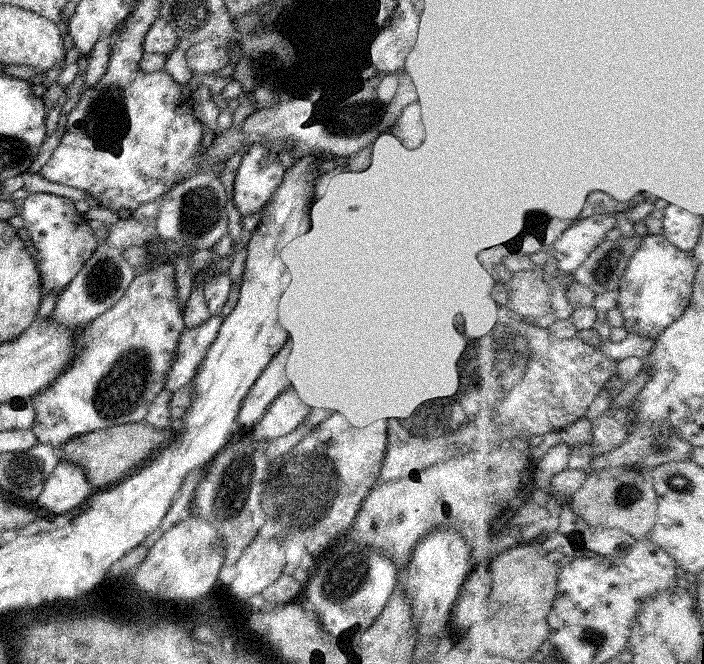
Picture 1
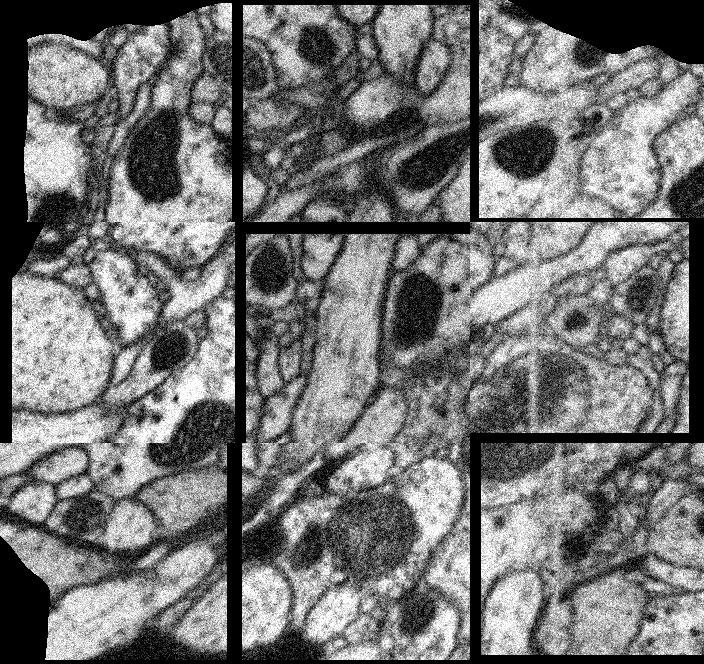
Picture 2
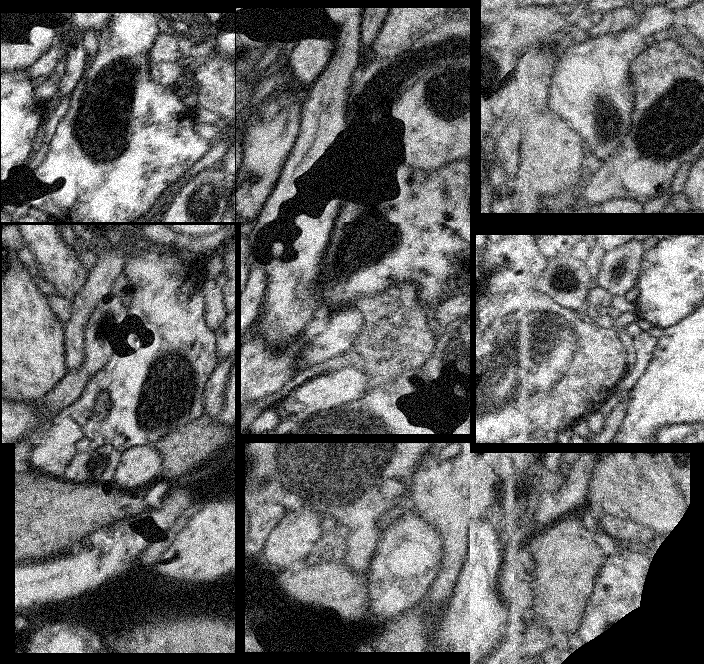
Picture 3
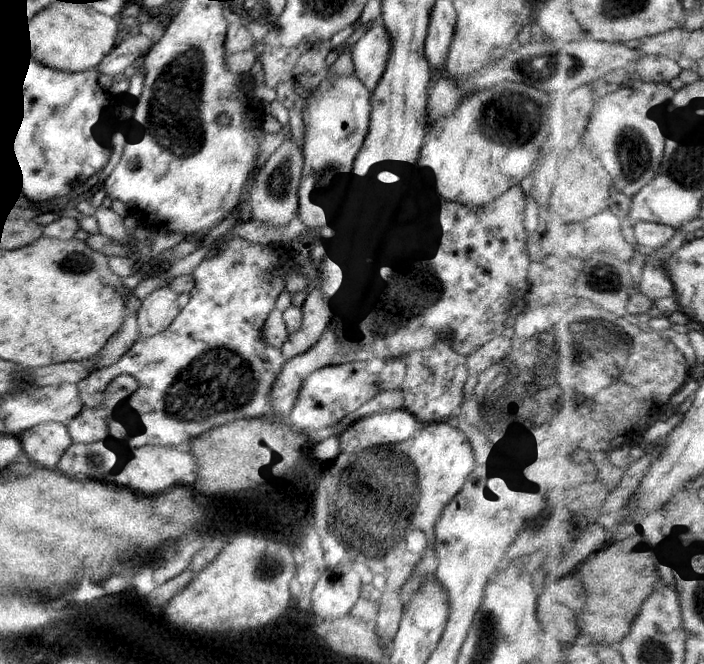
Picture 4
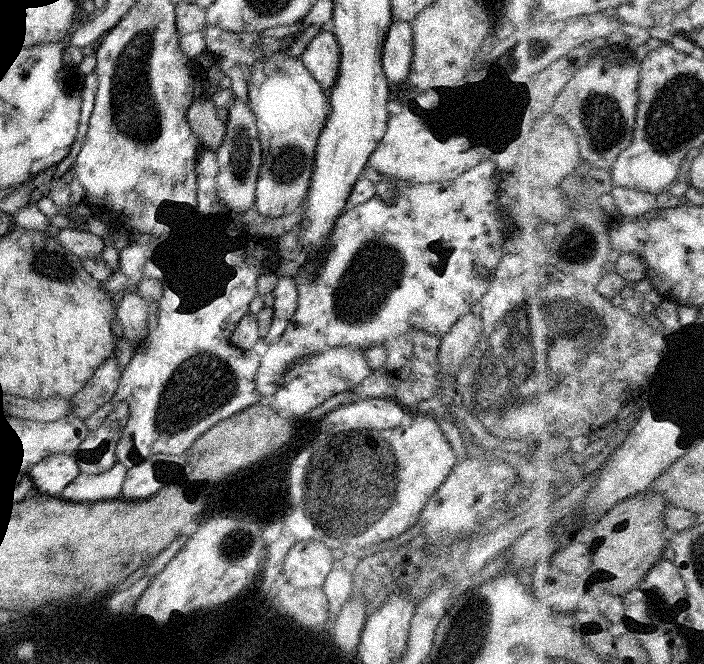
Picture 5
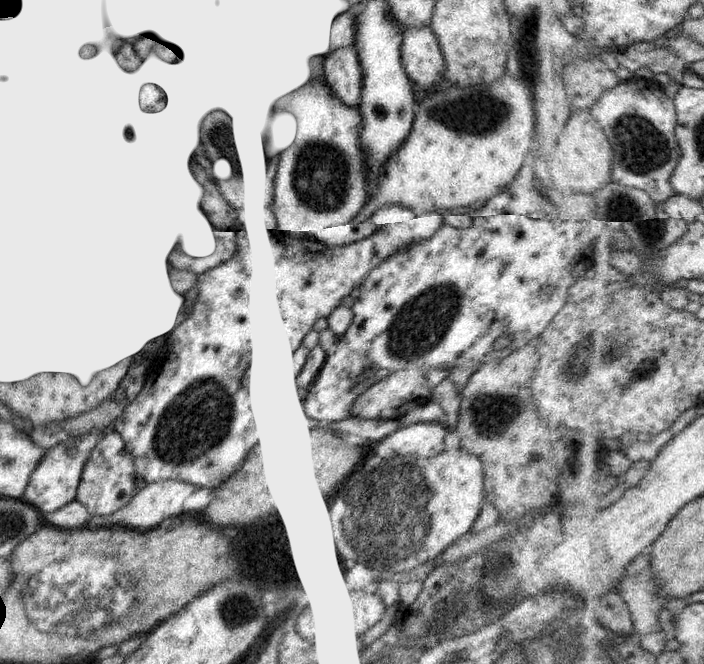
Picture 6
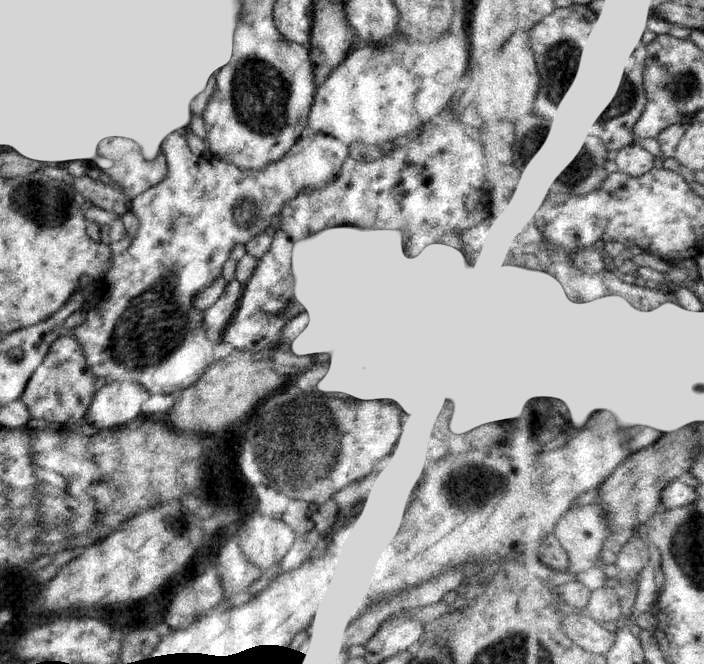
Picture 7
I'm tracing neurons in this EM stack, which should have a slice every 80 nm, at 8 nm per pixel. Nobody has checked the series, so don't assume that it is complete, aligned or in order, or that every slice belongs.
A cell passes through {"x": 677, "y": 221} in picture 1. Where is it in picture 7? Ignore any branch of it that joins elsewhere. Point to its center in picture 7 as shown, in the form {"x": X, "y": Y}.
{"x": 700, "y": 150}

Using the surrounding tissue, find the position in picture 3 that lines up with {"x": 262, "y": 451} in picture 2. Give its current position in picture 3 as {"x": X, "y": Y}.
{"x": 214, "y": 405}

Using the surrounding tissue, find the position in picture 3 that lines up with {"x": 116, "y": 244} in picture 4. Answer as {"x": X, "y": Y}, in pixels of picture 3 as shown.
{"x": 38, "y": 240}

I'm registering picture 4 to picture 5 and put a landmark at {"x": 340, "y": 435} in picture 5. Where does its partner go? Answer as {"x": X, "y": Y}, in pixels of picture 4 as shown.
{"x": 362, "y": 450}

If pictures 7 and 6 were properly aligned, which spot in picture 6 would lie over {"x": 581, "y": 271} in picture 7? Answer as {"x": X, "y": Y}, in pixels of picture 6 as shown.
{"x": 664, "y": 310}

